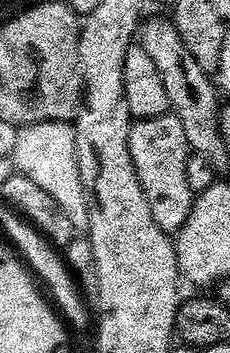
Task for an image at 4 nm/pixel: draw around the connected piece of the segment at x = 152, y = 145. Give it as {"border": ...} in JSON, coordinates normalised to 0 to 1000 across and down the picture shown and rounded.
{"border":[[[752,320],[591,337],[570,351],[552,397],[561,445],[578,445],[578,479],[596,479],[596,501],[613,513],[630,569],[648,569],[648,603],[665,603],[665,626],[683,626],[704,654],[770,660],[804,637],[839,572],[839,547],[804,501],[822,419],[804,399],[804,365],[787,365],[787,343],[770,343]]]}

